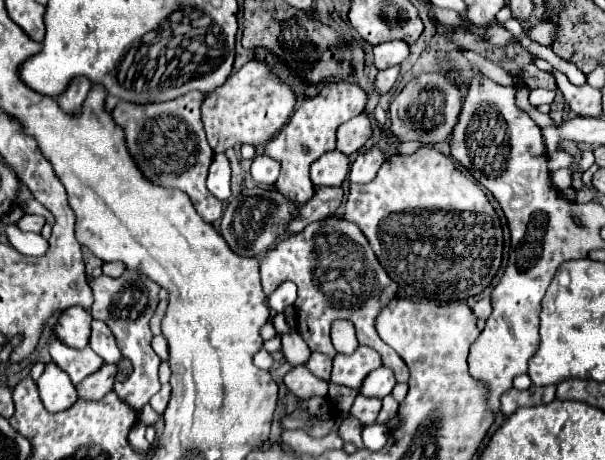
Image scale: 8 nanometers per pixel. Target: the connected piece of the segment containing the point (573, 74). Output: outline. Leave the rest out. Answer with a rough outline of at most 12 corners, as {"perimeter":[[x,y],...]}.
{"perimeter":[[528,39],[520,45],[546,59],[576,86],[587,77],[572,62],[558,57],[552,49]]}

